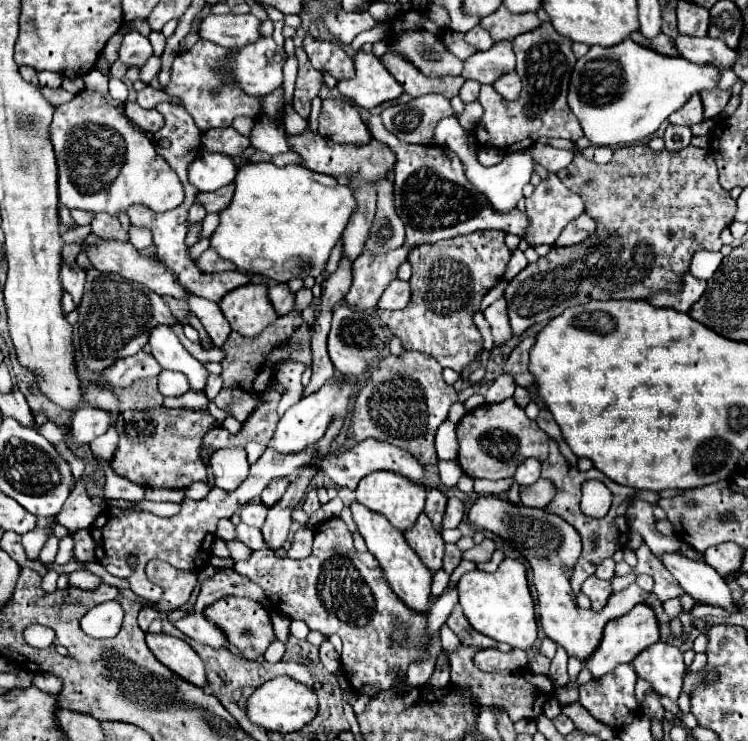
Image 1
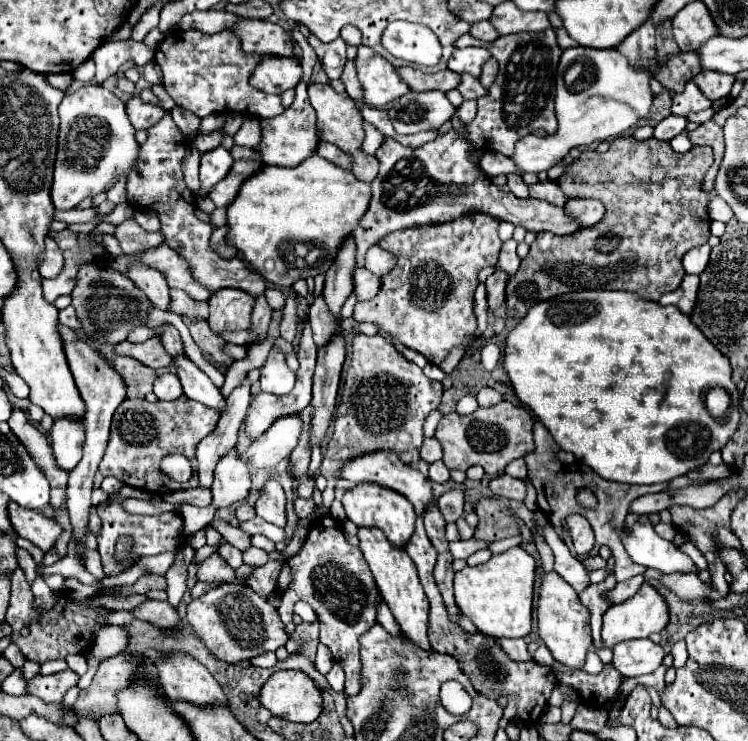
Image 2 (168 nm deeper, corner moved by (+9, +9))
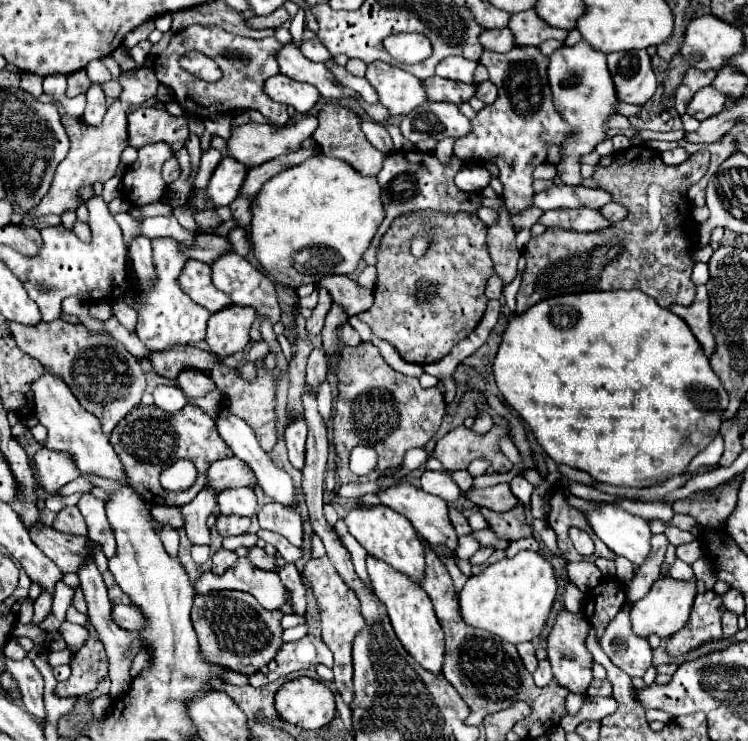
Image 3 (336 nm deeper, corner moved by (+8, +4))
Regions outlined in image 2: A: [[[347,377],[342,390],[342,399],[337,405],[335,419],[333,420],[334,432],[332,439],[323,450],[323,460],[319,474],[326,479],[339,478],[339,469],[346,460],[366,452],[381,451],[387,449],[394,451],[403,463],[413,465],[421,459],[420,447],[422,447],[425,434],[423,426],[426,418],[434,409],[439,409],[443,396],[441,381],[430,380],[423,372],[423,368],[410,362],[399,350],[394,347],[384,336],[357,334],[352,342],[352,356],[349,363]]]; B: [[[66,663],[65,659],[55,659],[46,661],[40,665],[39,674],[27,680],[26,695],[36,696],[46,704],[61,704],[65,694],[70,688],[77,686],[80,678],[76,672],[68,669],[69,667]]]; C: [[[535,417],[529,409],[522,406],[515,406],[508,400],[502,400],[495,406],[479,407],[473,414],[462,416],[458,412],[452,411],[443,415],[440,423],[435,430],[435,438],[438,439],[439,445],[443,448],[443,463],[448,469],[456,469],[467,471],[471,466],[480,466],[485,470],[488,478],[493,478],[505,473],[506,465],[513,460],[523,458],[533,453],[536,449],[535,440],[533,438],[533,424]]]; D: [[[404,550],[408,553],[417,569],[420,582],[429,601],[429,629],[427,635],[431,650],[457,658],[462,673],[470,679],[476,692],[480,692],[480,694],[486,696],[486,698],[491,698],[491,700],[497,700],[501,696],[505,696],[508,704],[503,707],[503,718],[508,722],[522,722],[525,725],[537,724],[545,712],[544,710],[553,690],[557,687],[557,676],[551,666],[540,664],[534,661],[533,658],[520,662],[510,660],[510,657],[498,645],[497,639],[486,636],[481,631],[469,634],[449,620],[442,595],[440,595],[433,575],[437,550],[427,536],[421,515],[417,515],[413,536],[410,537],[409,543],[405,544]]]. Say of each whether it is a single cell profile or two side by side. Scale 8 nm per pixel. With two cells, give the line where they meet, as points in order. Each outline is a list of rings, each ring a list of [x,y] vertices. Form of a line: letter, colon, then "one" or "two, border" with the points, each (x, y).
A: one
B: two, border (67, 669), (55, 673), (39, 673)
C: one
D: one

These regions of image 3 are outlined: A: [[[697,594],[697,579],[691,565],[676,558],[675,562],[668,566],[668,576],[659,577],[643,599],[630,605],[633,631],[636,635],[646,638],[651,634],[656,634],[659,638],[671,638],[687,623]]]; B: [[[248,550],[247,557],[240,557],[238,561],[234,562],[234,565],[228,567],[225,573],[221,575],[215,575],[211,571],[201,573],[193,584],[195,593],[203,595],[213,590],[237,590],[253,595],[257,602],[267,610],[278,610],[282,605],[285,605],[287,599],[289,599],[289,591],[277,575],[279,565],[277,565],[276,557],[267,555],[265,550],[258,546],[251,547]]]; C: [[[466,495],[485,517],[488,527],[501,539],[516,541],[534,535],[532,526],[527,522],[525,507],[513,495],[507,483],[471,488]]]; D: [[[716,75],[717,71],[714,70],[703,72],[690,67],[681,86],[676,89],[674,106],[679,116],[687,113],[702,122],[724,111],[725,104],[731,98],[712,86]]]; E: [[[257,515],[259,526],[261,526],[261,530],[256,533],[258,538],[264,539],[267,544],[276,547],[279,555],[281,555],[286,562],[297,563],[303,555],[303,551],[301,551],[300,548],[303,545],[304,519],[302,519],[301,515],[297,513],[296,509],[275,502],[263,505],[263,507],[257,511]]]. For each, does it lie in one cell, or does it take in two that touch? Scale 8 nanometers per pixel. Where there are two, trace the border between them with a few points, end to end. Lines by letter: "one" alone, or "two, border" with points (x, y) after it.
A: two, border (668, 576), (682, 579), (694, 578)
B: two, border (246, 559), (256, 567), (276, 572)
C: two, border (520, 502), (504, 512), (497, 512), (486, 507), (479, 509)
D: two, border (711, 86), (704, 86), (691, 98), (686, 106), (686, 112)
E: two, border (261, 529), (278, 532), (295, 546), (300, 547)

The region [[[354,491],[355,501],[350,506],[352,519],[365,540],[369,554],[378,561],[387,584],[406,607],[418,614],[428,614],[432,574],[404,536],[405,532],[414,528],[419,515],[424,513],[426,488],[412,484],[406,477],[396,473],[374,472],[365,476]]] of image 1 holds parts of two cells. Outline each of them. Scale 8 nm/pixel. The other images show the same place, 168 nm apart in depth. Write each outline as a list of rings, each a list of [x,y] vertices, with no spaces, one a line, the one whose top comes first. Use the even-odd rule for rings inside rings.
[[[374,472],[370,476],[365,476],[359,482],[355,491],[355,500],[362,508],[370,509],[371,512],[380,513],[385,516],[392,527],[398,529],[400,533],[405,533],[414,528],[419,515],[424,513],[426,502],[426,488],[417,484],[412,484],[406,477],[398,476],[392,472]]]
[[[355,500],[350,506],[352,519],[357,525],[358,533],[361,534],[370,555],[375,556],[382,569],[384,578],[389,587],[395,592],[406,607],[418,614],[428,614],[430,608],[431,595],[431,576],[427,567],[419,559],[419,556],[411,546],[407,544],[404,533],[392,527],[385,516],[380,513],[371,512],[370,509],[362,508],[360,503]]]

